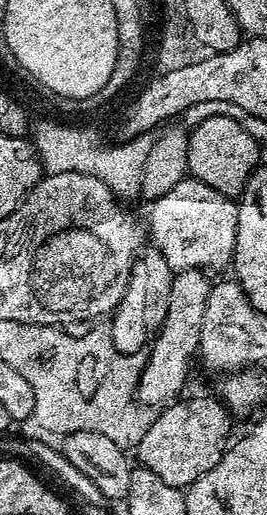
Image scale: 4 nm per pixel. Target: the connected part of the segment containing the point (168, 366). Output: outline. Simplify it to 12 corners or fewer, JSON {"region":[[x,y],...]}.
{"region":[[174,274],[170,303],[145,355],[140,394],[151,407],[181,395],[197,355],[212,285]]}

